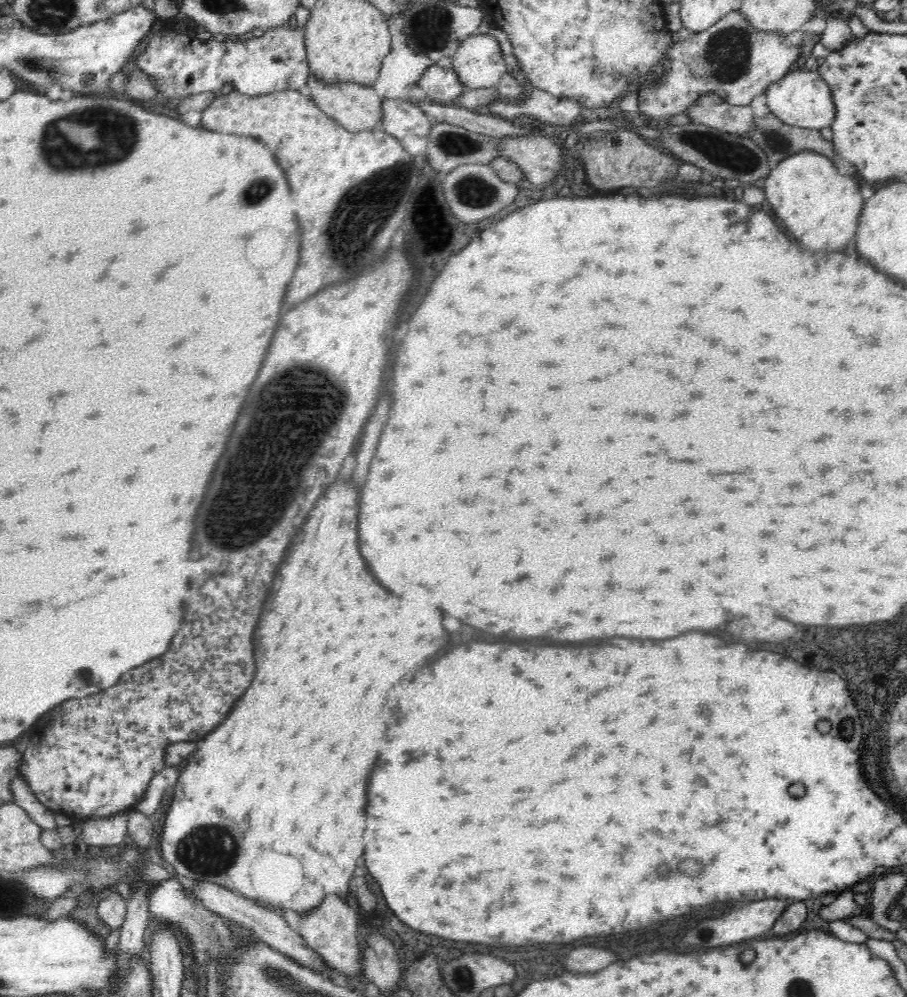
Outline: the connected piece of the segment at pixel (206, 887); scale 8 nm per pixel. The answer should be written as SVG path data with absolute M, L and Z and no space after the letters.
M196 882L193 890L187 890L187 892L199 900L206 909L210 909L231 920L231 922L236 922L236 924L241 924L244 928L248 928L249 934L253 934L253 938L270 945L270 947L274 947L274 949L282 954L288 955L290 959L294 959L300 965L310 967L315 971L317 970L318 973L324 973L326 977L330 977L330 980L337 974L333 968L329 968L322 961L317 952L314 952L308 946L308 943L305 942L299 932L292 930L282 915L278 915L274 911L262 907L260 904L255 904L253 899L244 897L213 882Z

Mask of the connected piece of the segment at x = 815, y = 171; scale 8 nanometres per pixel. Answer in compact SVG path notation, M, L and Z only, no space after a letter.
M808 150L778 163L766 176L763 190L776 218L780 218L808 254L842 252L856 232L865 203L862 195L858 196L858 181L854 176L841 176L827 156Z

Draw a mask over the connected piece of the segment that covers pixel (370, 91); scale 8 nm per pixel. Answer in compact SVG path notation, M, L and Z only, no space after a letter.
M313 75L307 79L306 83L309 86L309 97L319 107L319 110L331 116L336 122L339 122L346 131L362 132L380 127L383 99L373 86L364 86L356 82L324 84Z

